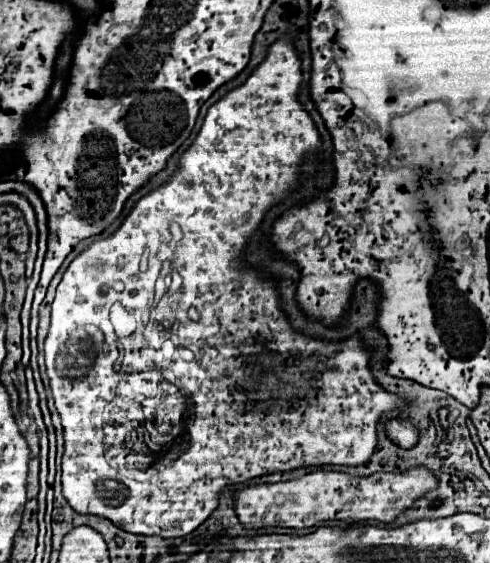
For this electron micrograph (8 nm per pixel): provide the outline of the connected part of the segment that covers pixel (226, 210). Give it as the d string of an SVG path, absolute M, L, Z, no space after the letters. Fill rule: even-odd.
M280 38L278 42L274 42L268 50L268 58L254 70L254 74L246 80L246 84L242 84L240 88L228 92L220 102L216 102L208 114L206 114L206 120L202 124L202 130L198 134L198 138L194 140L194 144L182 154L180 158L180 170L176 172L176 176L156 188L154 192L146 194L144 198L138 200L138 204L134 206L134 210L128 214L128 218L122 222L122 226L116 230L114 236L106 238L106 240L98 240L94 242L88 250L84 250L72 264L70 268L66 270L62 282L58 284L58 290L56 290L56 298L52 302L52 324L50 324L50 332L46 336L46 370L48 370L48 378L50 378L50 390L52 390L52 398L54 398L54 404L56 404L56 410L62 418L62 428L64 428L64 456L62 456L62 494L64 498L68 500L68 504L78 512L78 514L94 514L94 516L100 516L100 518L108 518L110 522L114 522L114 526L122 528L124 532L130 532L130 534L142 534L142 536L162 536L162 538L180 538L180 536L186 536L190 534L192 530L196 530L208 516L212 510L216 510L218 506L218 496L222 492L222 488L234 484L234 482L246 482L250 478L256 478L256 476L264 476L264 474L272 474L272 472L286 472L286 470L294 470L294 468L302 468L302 466L318 466L318 464L344 464L344 466L360 466L364 464L374 448L376 448L376 424L380 420L380 416L384 412L390 412L398 406L404 406L402 398L398 398L396 394L388 394L384 388L380 388L376 384L376 380L372 378L372 372L368 368L368 350L364 348L364 344L360 342L358 336L352 336L350 340L342 342L342 344L324 344L320 340L314 340L314 338L308 338L308 336L302 336L298 332L292 330L292 326L288 324L288 318L284 316L284 312L278 308L278 294L276 294L276 288L274 288L274 282L272 280L262 280L262 274L254 272L254 270L246 270L242 266L242 262L238 260L242 256L242 246L246 244L248 236L258 228L258 224L262 222L262 216L268 212L268 208L278 202L282 196L286 196L294 186L296 186L296 180L298 180L298 164L302 160L302 156L306 152L312 152L312 150L318 150L320 148L320 136L312 124L312 118L308 116L308 112L302 108L300 102L296 102L296 92L298 92L298 86L302 82L302 74L300 74L300 60L292 48L292 44L288 42L288 38ZM184 240L188 240L188 246L186 246L186 268L190 270L190 280L186 276L186 282L184 286L204 286L204 318L200 322L192 322L192 320L184 320L188 318L188 314L184 314L184 310L190 310L186 308L186 302L184 302L184 296L182 296L182 304L180 304L180 310L182 314L170 314L178 310L178 302L174 302L168 312L166 312L166 306L162 310L158 310L158 304L160 300L164 300L166 296L174 294L176 290L180 290L182 286L182 276L176 268L176 252L174 248L182 246ZM212 300L220 300L220 316L216 314L216 306L210 306L214 304ZM116 306L116 322L112 320L112 308ZM256 342L262 342L264 348L256 348L258 354L280 354L282 356L282 362L288 366L298 366L300 360L304 358L312 358L316 356L318 358L318 364L316 364L316 374L324 374L324 378L328 378L328 390L332 390L332 402L336 402L336 410L332 410L328 414L328 418L332 418L332 422L324 422L324 426L320 422L316 422L316 434L300 434L300 438L285 438L289 435L289 432L284 432L282 436L276 436L276 418L284 418L284 414L276 414L276 411L262 410L254 416L260 416L260 418L248 418L248 422L232 422L226 418L228 416L244 416L248 412L256 412L254 404L258 402L258 392L248 384L248 378L250 376L260 376L264 372L270 372L272 368L264 368L264 364L260 360L244 360L246 356L250 354L240 354L244 352L246 348L240 348L240 346L254 346ZM180 350L188 350L192 352L192 358L190 360L184 360ZM218 384L220 384L220 394L224 392L232 392L236 394L236 398L232 400L228 396L228 400L224 400L224 396L220 396L220 410L214 412L214 398L216 398L216 390L218 390ZM102 412L104 412L104 452L102 452ZM270 414L274 417L274 421L266 420L266 416ZM144 470L148 470L148 478L146 480L134 480L134 478L140 478L140 474L144 474Z

